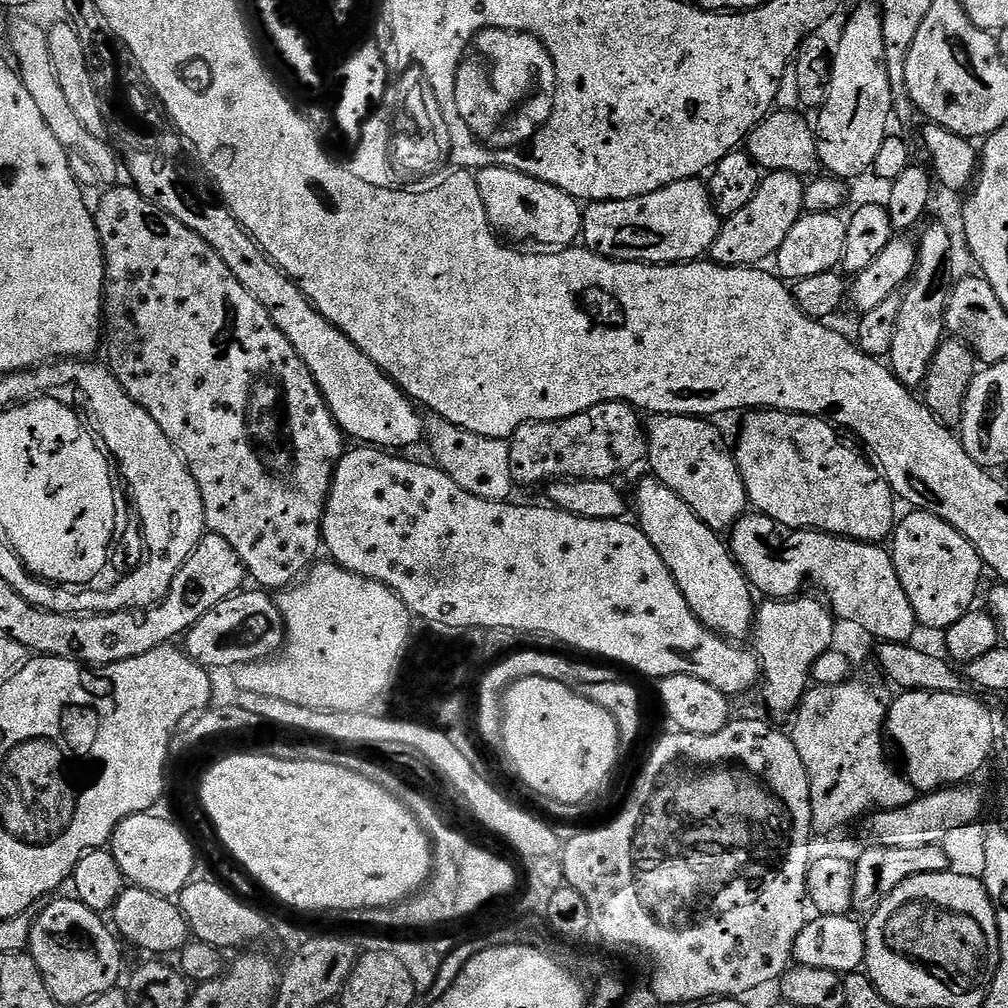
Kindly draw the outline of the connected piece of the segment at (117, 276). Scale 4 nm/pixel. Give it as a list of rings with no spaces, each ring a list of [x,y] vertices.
[[[125,186],[109,187],[107,191],[105,191],[108,193],[106,193],[97,204],[94,204],[96,229],[100,235],[100,244],[104,248],[104,315],[102,317],[102,332],[106,337],[106,348],[108,344],[107,367],[111,368],[113,374],[116,375],[116,381],[124,387],[126,394],[130,394],[130,398],[134,398],[134,402],[138,402],[138,406],[142,406],[142,410],[146,410],[150,414],[150,418],[154,418],[154,422],[158,422],[158,426],[162,426],[162,434],[166,434],[166,438],[170,438],[174,450],[184,460],[184,465],[190,470],[194,482],[198,482],[198,490],[202,494],[204,523],[207,531],[226,538],[226,542],[230,542],[230,546],[234,546],[234,554],[238,554],[238,558],[244,563],[245,573],[247,573],[251,579],[253,576],[253,578],[260,583],[257,585],[259,585],[261,589],[273,590],[272,588],[276,588],[275,590],[283,590],[301,579],[301,577],[307,573],[308,569],[312,567],[317,557],[319,557],[316,555],[322,552],[324,508],[328,505],[328,495],[332,489],[332,476],[336,473],[336,464],[346,451],[346,445],[344,445],[344,443],[346,443],[346,437],[336,424],[336,419],[330,414],[323,394],[318,390],[318,386],[314,382],[310,370],[302,362],[302,358],[298,358],[294,346],[290,346],[290,342],[286,342],[282,330],[278,330],[278,326],[274,326],[270,314],[266,314],[266,310],[248,293],[246,286],[242,286],[242,282],[238,282],[238,278],[234,278],[234,274],[230,274],[230,266],[226,266],[226,262],[222,262],[222,258],[218,258],[218,254],[214,249],[209,246],[205,240],[198,238],[198,234],[194,234],[194,230],[182,226],[182,222],[178,222],[178,218],[166,214],[158,205],[151,204],[146,197],[136,191],[135,187],[124,187]]]

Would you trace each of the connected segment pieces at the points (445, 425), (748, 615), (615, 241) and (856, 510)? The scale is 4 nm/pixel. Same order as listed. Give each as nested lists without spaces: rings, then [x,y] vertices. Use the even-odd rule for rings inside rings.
[[[432,414],[427,417],[425,423],[426,442],[430,444],[430,450],[434,456],[433,461],[437,467],[443,469],[446,475],[452,479],[456,485],[461,486],[467,493],[482,497],[483,500],[507,501],[514,481],[509,472],[509,443],[502,439],[488,439],[482,435],[466,431],[464,428],[456,427],[441,416]]]
[[[647,479],[636,488],[635,519],[638,521],[638,527],[646,534],[646,538],[650,538],[650,546],[658,550],[662,562],[666,562],[674,582],[678,582],[678,590],[682,590],[682,598],[686,598],[696,619],[709,632],[729,642],[743,641],[743,636],[747,632],[749,635],[754,628],[754,603],[752,604],[754,589],[733,558],[731,547],[725,541],[723,544],[718,533],[710,526],[706,526],[706,522],[702,522],[702,518],[698,518],[698,514],[694,514],[694,510],[690,510],[690,506],[686,506],[686,502],[678,498],[678,494],[674,494],[674,490],[666,487],[661,480]]]
[[[703,179],[674,182],[645,196],[629,200],[598,200],[589,203],[582,212],[582,244],[591,252],[608,260],[635,260],[645,264],[683,264],[699,260],[711,253],[712,243],[718,238],[722,217],[712,205],[708,185]]]
[[[752,410],[745,416],[748,417],[740,428],[736,448],[734,444],[734,455],[746,486],[748,503],[759,515],[769,516],[787,528],[829,532],[832,536],[847,536],[867,544],[880,544],[891,537],[897,519],[896,508],[892,505],[892,487],[871,459],[863,460],[854,449],[840,441],[841,433],[827,420],[775,410]]]

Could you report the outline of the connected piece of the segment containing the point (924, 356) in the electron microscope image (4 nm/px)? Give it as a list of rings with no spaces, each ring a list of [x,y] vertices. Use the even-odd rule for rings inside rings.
[[[938,186],[935,189],[934,206],[940,210],[950,210],[950,224],[948,227],[936,224],[922,238],[919,237],[916,269],[909,286],[901,295],[902,302],[891,336],[888,364],[895,376],[911,388],[923,385],[933,356],[946,334],[944,316],[950,290],[939,282],[943,264],[948,270],[949,281],[954,284],[971,275],[976,268],[965,242],[961,200],[961,193],[950,190],[949,187]]]

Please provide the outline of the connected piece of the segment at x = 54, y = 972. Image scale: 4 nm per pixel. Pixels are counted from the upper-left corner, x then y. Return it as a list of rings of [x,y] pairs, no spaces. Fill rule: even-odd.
[[[55,900],[48,902],[53,904],[45,903],[35,913],[27,951],[37,964],[54,1003],[58,1006],[79,1006],[121,983],[120,971],[124,968],[121,941],[106,923],[105,917],[90,910],[81,900]]]

